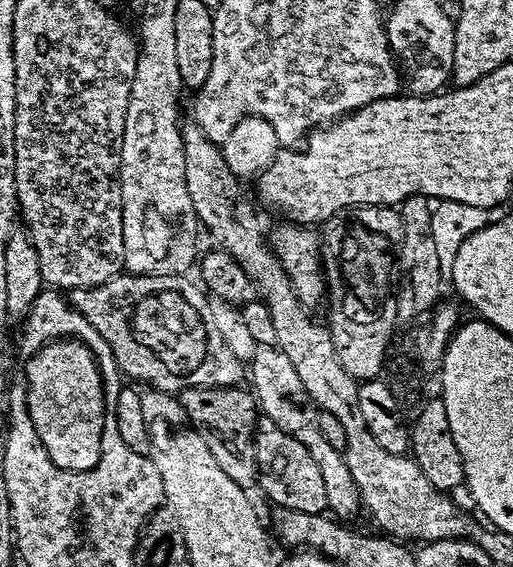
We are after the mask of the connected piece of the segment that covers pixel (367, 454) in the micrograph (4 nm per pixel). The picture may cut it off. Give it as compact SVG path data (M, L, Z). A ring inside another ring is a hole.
M187 121L182 124L183 148L185 149L185 185L189 193L189 201L193 201L195 217L204 228L211 230L211 235L216 239L218 246L222 250L229 252L241 265L241 269L249 277L249 281L255 284L258 298L267 306L269 313L273 317L273 326L277 333L277 346L279 350L289 357L289 362L293 364L293 369L297 369L297 374L301 376L302 383L305 384L305 393L315 402L320 412L328 411L341 421L342 428L345 429L345 458L349 465L349 473L353 473L353 481L357 481L359 498L362 506L371 510L371 515L379 525L380 532L394 537L399 541L410 541L409 539L419 539L418 541L430 541L432 539L462 539L471 523L463 519L461 512L455 508L455 503L451 500L450 494L438 491L437 488L425 477L425 473L415 463L410 454L398 455L389 453L389 449L384 449L369 433L369 425L365 425L365 416L361 413L361 401L359 400L360 380L354 379L341 365L337 357L337 349L333 345L333 337L330 330L322 322L314 323L310 319L308 308L304 307L302 301L297 297L281 261L275 256L275 252L269 246L268 236L265 234L265 227L259 224L257 216L251 212L251 207L247 204L247 199L243 196L240 180L225 165L225 157L220 144L209 141L205 133L195 124L194 121Z

